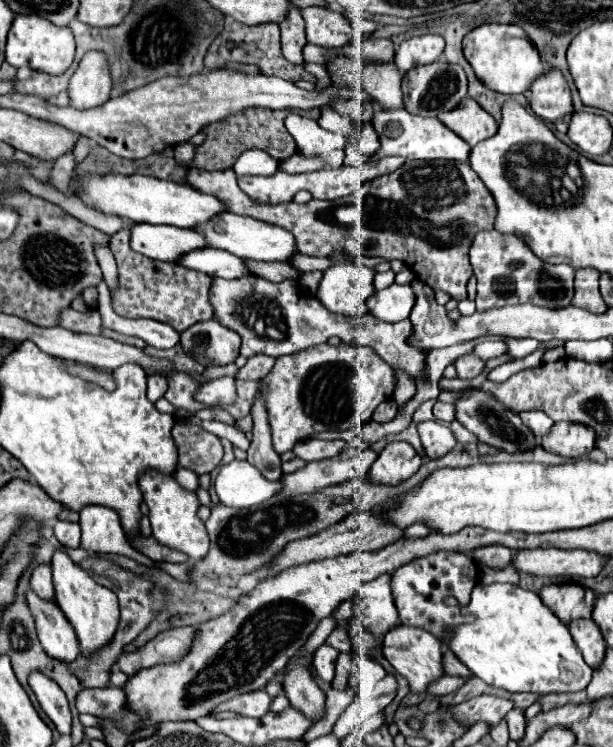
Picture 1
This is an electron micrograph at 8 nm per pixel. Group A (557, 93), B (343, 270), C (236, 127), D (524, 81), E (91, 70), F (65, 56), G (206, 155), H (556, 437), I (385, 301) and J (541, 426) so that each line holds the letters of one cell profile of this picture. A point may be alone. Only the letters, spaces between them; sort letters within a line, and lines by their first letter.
A
B
C G
D
E
F
H
I
J

